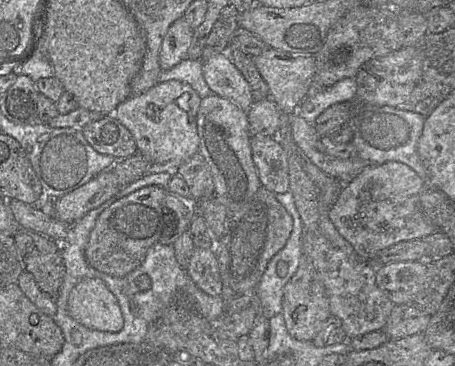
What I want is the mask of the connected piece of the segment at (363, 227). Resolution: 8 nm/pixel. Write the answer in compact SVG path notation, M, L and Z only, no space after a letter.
M389 161L383 164L370 164L355 179L344 184L337 201L329 209L328 216L340 235L353 246L357 256L369 261L375 253L393 244L422 239L439 231L421 208L419 197L424 187L425 182L421 177L404 163Z

